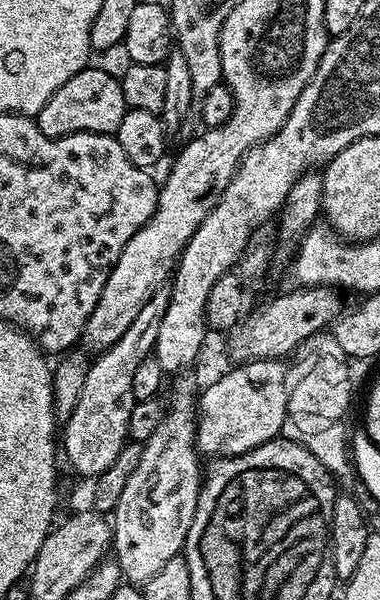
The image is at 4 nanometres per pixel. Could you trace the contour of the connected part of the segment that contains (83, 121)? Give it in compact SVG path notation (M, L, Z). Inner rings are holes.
M88 65L76 73L76 77L68 77L68 81L64 81L64 85L60 85L60 89L48 97L48 105L44 105L44 109L40 109L36 116L38 128L44 137L59 139L85 131L97 135L114 135L120 129L120 121L124 121L124 113L128 108L119 76L109 75L94 66Z

